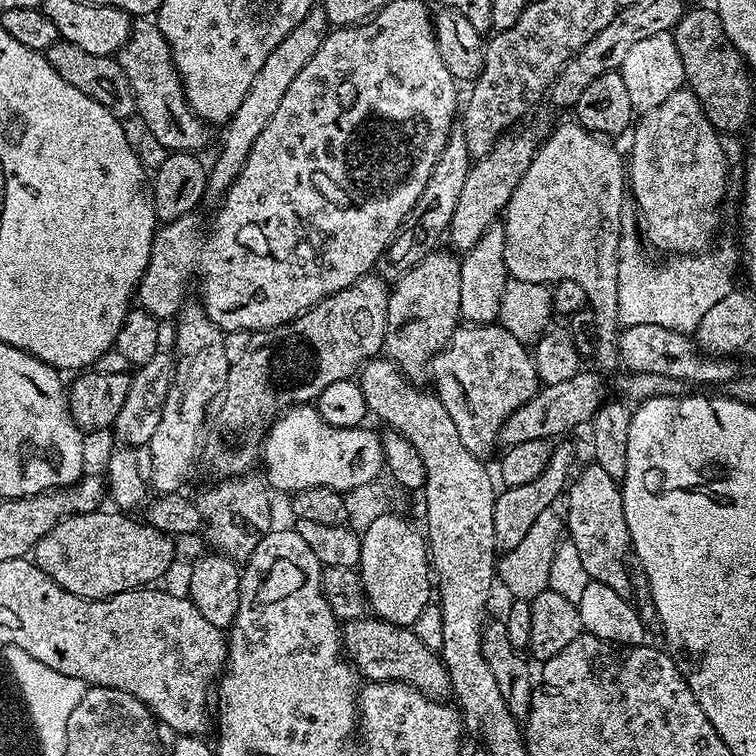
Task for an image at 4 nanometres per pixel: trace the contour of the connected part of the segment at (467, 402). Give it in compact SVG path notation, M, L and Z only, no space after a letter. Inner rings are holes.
M498 322L465 323L457 327L456 333L448 340L448 345L432 360L430 376L431 379L436 379L435 395L439 396L442 406L446 406L450 418L454 418L454 426L470 454L488 458L492 447L497 447L500 431L506 420L520 406L530 402L530 398L534 398L538 390L536 363L532 360L532 352L524 348L527 348L525 341L514 338L514 334L510 334L510 330L506 330Z

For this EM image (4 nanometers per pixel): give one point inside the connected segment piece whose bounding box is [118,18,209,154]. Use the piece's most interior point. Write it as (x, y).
(160, 101)

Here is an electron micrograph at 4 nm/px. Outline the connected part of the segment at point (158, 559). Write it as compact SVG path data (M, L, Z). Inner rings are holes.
M120 510L83 512L59 520L45 536L36 543L34 562L58 586L70 594L87 600L110 600L119 592L131 592L141 586L151 585L172 564L172 544L163 532L156 531L147 523L131 520L131 515Z

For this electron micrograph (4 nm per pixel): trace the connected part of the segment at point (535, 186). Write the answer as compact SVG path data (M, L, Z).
M569 122L561 128L553 127L550 135L540 145L536 156L530 162L530 170L526 170L526 174L522 174L522 182L518 182L518 186L514 190L514 194L510 198L508 207L502 216L504 226L504 237L506 238L506 250L504 257L506 258L506 266L508 267L509 277L513 280L520 280L523 284L546 284L551 285L557 280L569 280L570 282L578 282L578 286L582 286L582 290L586 290L586 298L588 299L587 307L596 315L596 346L594 349L595 367L601 373L615 373L621 367L620 363L620 334L622 325L618 314L618 260L619 260L619 238L621 233L621 219L626 212L624 207L624 196L626 200L626 160L623 155L619 156L614 149L611 148L609 141L603 136L597 136L596 133L586 130L581 124Z

